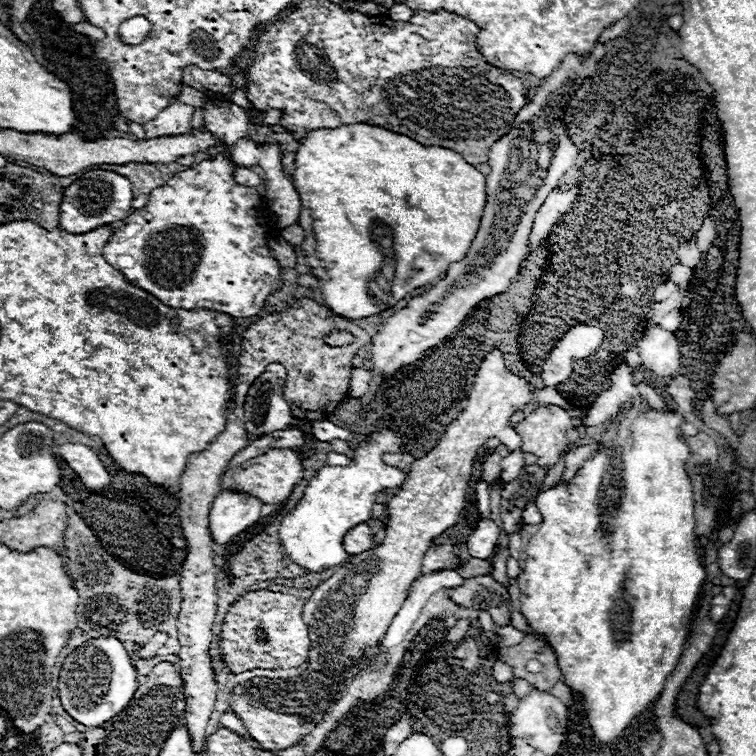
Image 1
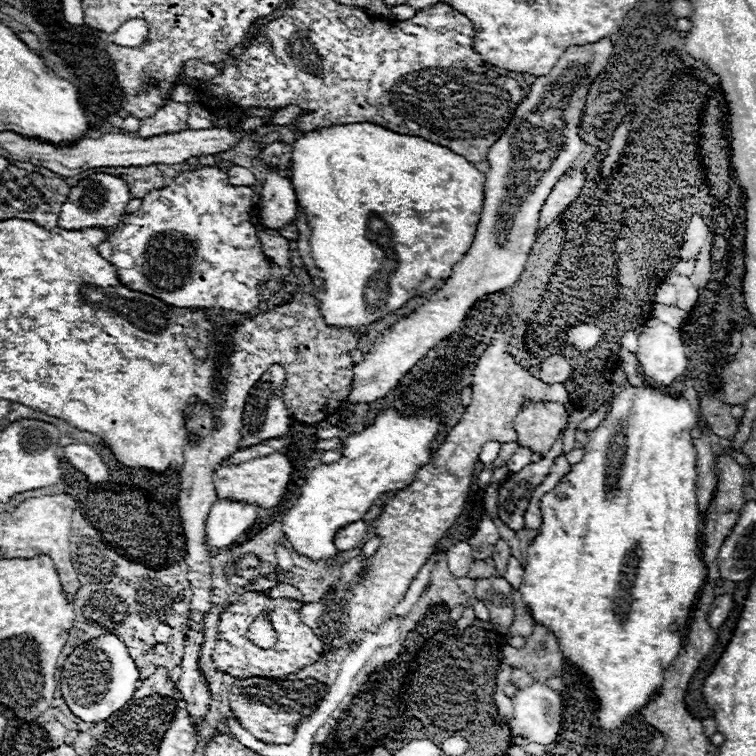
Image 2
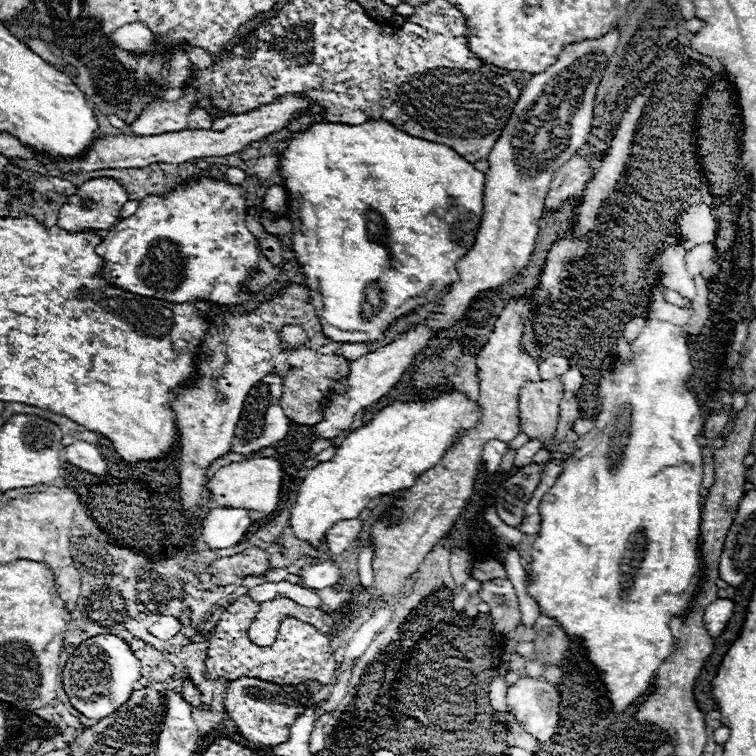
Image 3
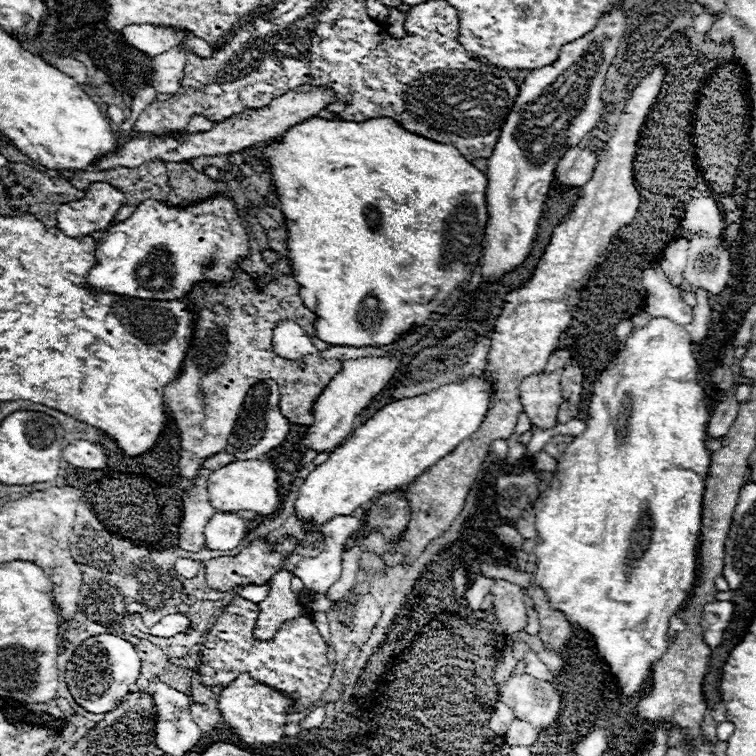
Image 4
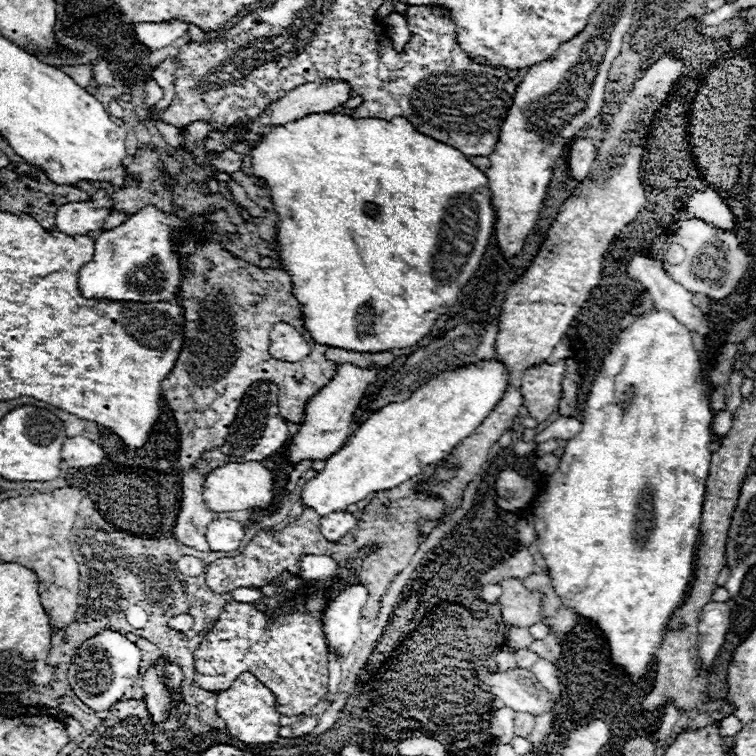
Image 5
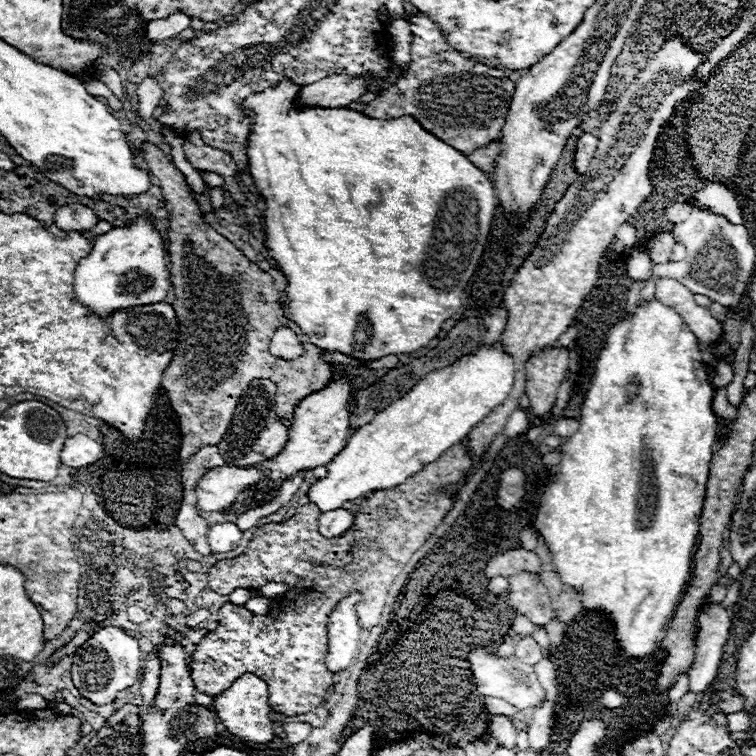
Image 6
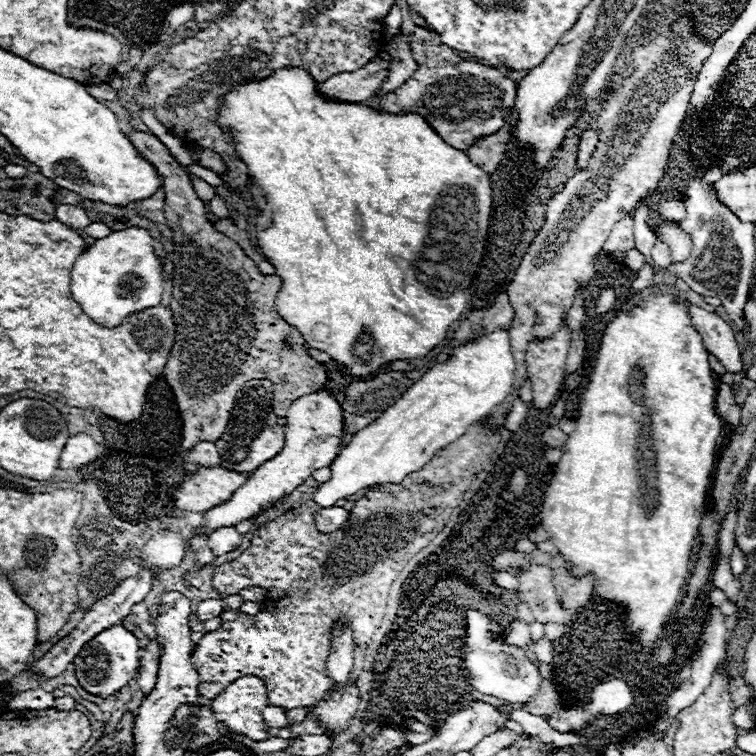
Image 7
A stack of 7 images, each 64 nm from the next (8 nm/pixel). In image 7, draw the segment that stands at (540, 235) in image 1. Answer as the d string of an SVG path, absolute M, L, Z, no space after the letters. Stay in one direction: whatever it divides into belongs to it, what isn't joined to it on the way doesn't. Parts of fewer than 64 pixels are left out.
M594 130L582 132L580 142L578 142L578 158L576 158L578 168L586 168L592 152L596 150L596 144L598 144L598 134Z

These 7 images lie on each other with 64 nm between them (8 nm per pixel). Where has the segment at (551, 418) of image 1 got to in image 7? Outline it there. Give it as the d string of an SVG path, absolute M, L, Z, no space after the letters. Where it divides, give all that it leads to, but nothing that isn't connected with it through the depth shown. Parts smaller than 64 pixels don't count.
M566 326L548 340L532 342L526 352L528 380L532 384L532 404L546 410L558 400L562 378L566 372L566 354L570 346L570 332Z

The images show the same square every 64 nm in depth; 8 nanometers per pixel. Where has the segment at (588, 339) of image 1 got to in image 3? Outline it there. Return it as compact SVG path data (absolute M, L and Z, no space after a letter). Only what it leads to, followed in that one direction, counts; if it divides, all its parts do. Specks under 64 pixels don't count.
M550 356L540 364L540 376L542 380L552 380L552 378L562 378L570 366L566 364L566 358L562 356Z

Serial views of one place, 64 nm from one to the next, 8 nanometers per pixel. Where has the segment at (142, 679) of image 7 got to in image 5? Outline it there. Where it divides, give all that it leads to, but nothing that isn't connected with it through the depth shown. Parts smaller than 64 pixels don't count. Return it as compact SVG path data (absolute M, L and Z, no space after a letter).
M148 668L148 672L144 674L144 684L142 686L144 686L144 698L148 702L148 710L154 718L154 722L158 726L164 726L168 722L174 698L168 692L162 678L158 678L156 668Z

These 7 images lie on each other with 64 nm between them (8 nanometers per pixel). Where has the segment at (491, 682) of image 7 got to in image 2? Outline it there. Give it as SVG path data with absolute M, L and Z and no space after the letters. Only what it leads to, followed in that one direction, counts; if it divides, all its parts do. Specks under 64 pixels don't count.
M530 684L524 690L516 690L514 696L514 718L510 720L510 730L528 738L530 742L550 746L556 742L562 728L562 698L544 684Z

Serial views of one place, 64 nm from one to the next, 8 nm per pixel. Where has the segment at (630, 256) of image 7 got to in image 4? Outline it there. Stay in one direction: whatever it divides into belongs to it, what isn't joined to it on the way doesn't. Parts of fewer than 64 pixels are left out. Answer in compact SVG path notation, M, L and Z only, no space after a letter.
M660 266L646 268L642 272L642 282L644 282L646 292L648 292L645 311L650 317L670 318L672 322L682 324L682 326L692 322L692 308L686 306L684 302L680 302L678 296L682 292L678 288L672 288L666 282Z

